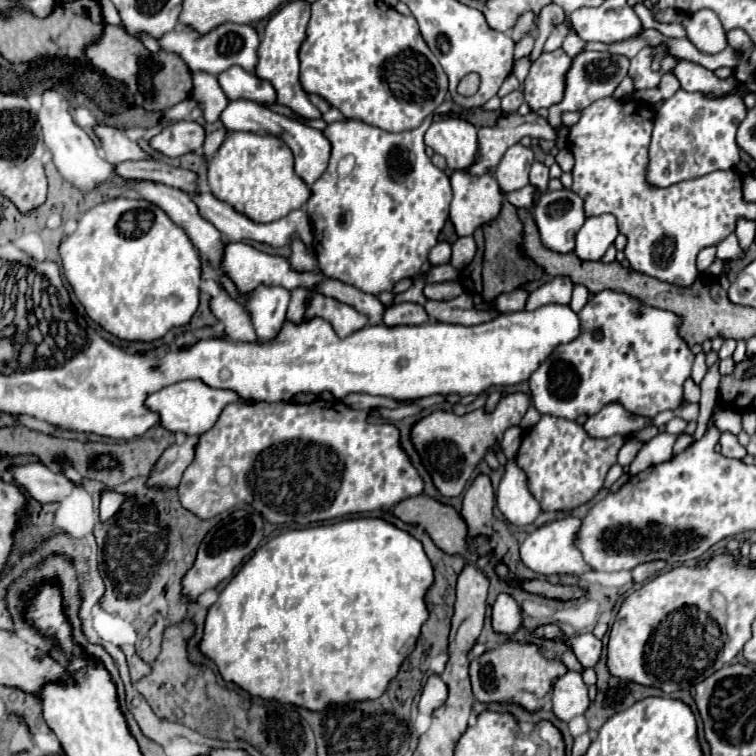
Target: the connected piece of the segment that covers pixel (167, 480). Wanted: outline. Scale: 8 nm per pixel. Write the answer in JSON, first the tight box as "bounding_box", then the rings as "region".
{"bounding_box":[149,435,199,489],"region":[[[199,435],[187,437],[183,445],[171,445],[161,459],[157,461],[155,469],[151,471],[149,477],[149,485],[155,487],[163,487],[163,489],[171,489],[177,487],[185,469],[191,465],[191,461],[195,459],[195,445],[199,443]]]}

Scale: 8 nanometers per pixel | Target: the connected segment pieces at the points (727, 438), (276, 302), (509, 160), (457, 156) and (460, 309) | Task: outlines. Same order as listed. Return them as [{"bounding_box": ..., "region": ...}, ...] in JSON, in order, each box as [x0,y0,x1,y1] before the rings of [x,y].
[{"bounding_box":[721,433,747,459],"region":[[[723,433],[721,435],[721,453],[725,457],[733,457],[733,459],[743,459],[747,455],[745,447],[739,445],[739,441],[733,433]]]},{"bounding_box":[219,273,289,341],"region":[[[221,273],[219,285],[227,291],[231,299],[235,299],[239,305],[247,309],[259,341],[273,341],[279,335],[279,329],[283,327],[285,313],[287,313],[287,303],[289,303],[287,289],[279,285],[273,287],[259,285],[255,293],[239,293],[231,277],[227,277],[225,273]]]},{"bounding_box":[495,143,533,193],"region":[[[521,143],[507,149],[507,153],[501,157],[499,165],[495,167],[495,179],[499,187],[505,193],[517,191],[529,183],[529,169],[533,163],[533,151],[531,147],[525,147]]]},{"bounding_box":[425,119,479,171],"region":[[[441,119],[435,121],[425,133],[425,143],[433,147],[435,153],[443,155],[451,171],[469,169],[479,151],[477,127],[465,119]]]},{"bounding_box":[425,293,501,325],"region":[[[463,293],[453,301],[427,301],[425,311],[431,319],[457,325],[477,325],[501,315],[497,309],[475,309],[469,293]]]}]

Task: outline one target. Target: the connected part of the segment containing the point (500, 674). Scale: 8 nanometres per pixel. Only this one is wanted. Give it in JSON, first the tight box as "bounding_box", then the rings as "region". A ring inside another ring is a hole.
{"bounding_box":[471,641,569,711],"region":[[[505,641],[497,649],[487,649],[481,657],[471,661],[471,685],[473,695],[481,703],[507,703],[517,701],[527,711],[539,711],[549,699],[553,683],[565,675],[569,669],[563,665],[559,657],[547,659],[539,645],[521,643],[521,641]]]}

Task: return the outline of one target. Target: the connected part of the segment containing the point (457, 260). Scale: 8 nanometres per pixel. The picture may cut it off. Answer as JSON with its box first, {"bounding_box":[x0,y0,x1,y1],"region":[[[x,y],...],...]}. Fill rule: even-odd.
{"bounding_box":[451,237,475,269],"region":[[[459,237],[453,243],[453,255],[451,255],[451,265],[455,269],[463,269],[475,255],[475,241],[473,237]]]}

